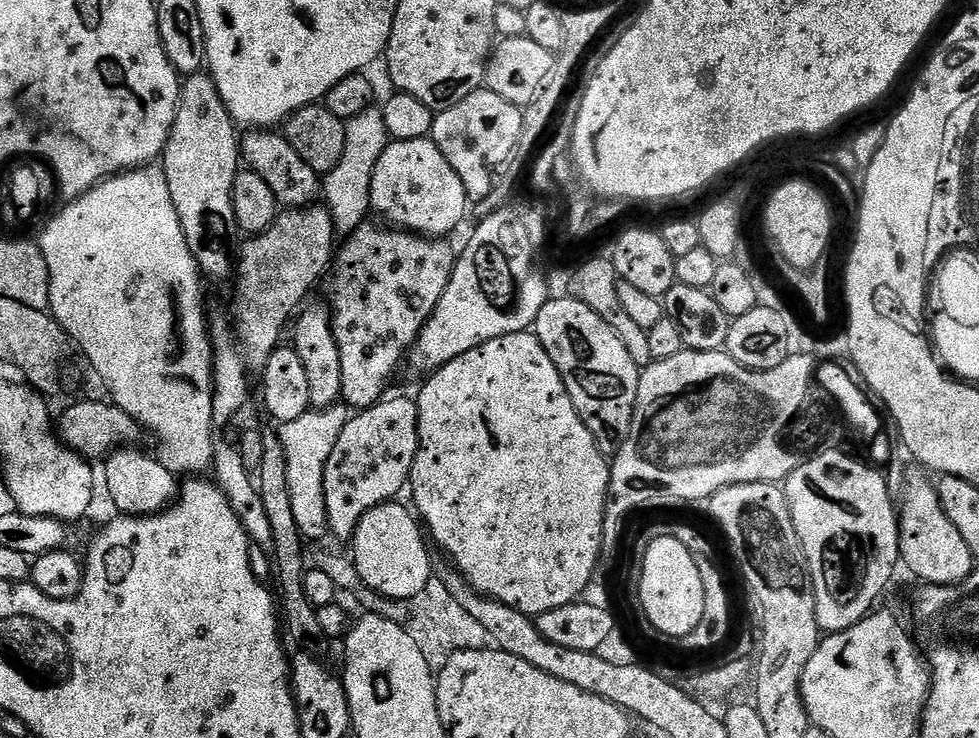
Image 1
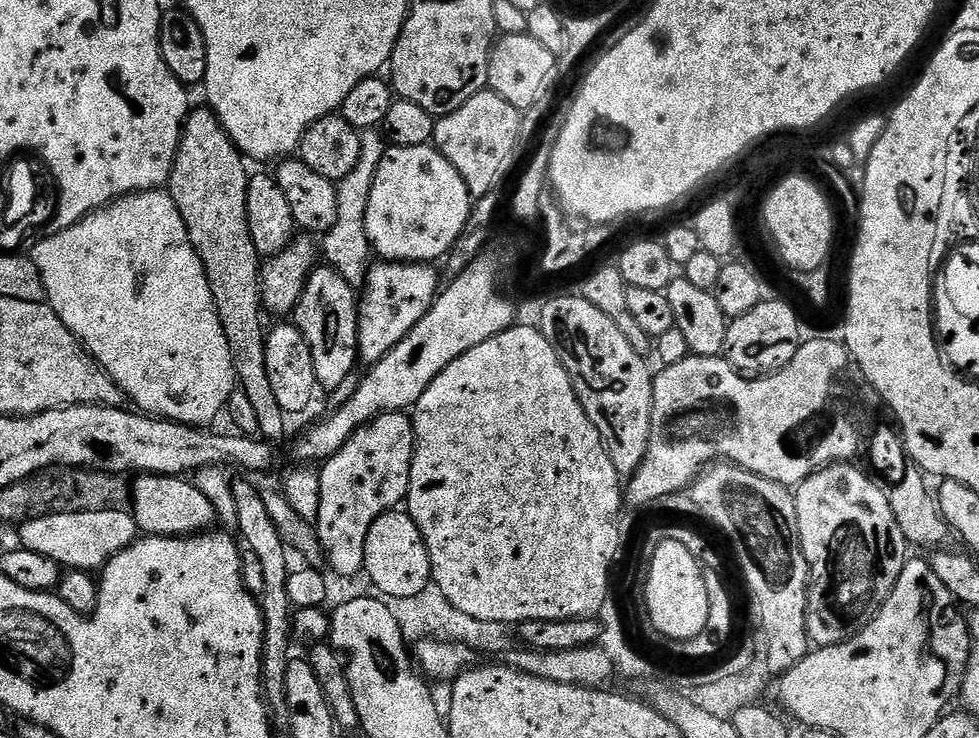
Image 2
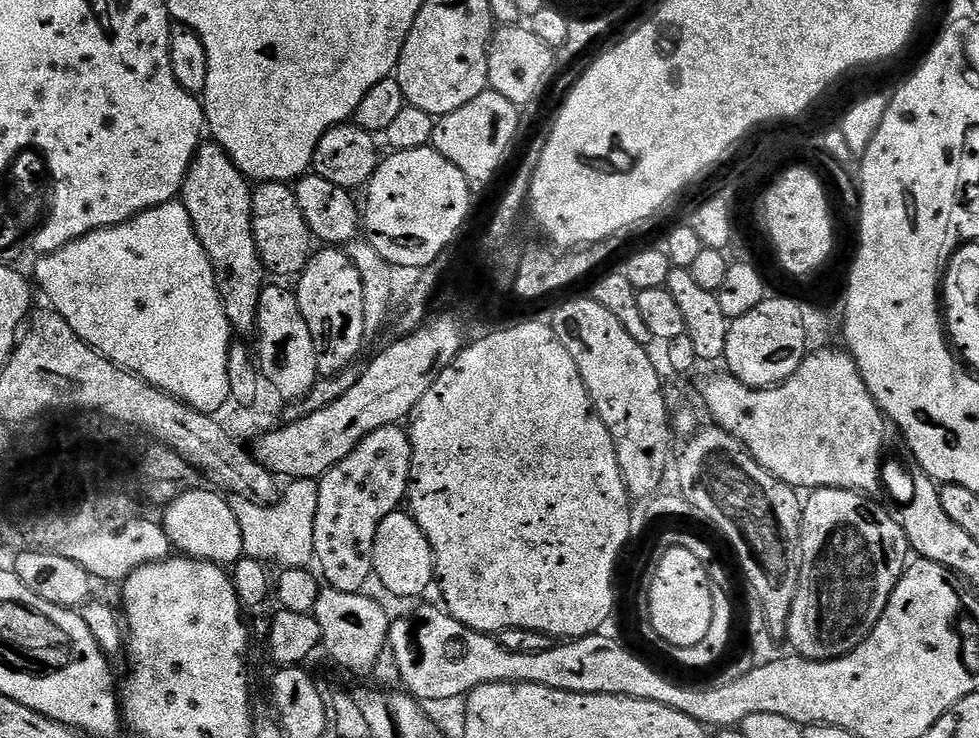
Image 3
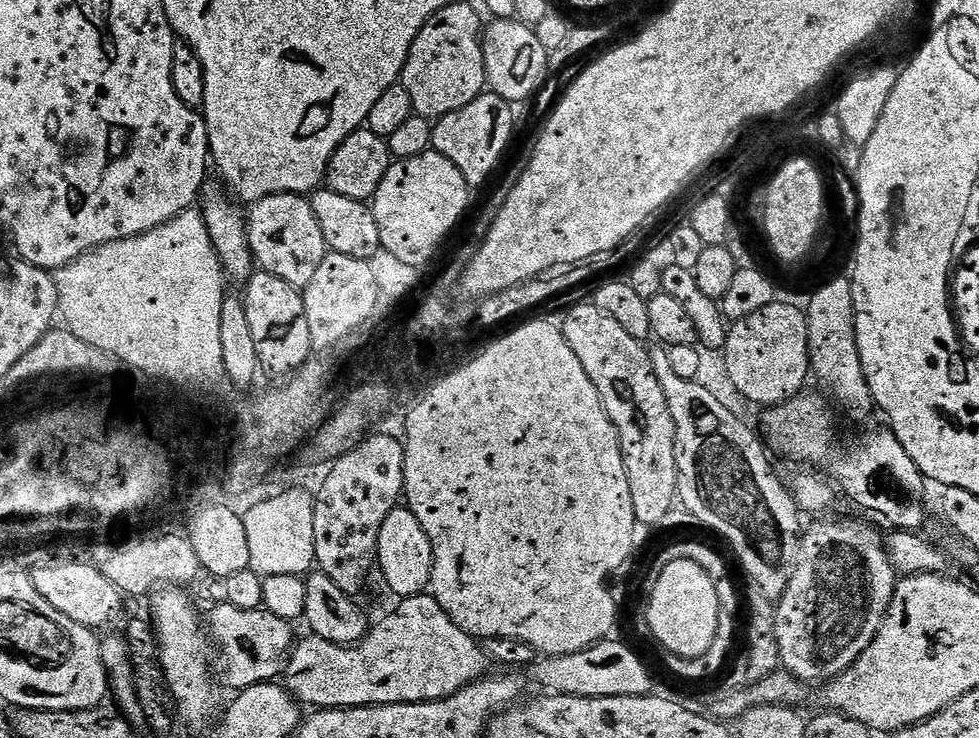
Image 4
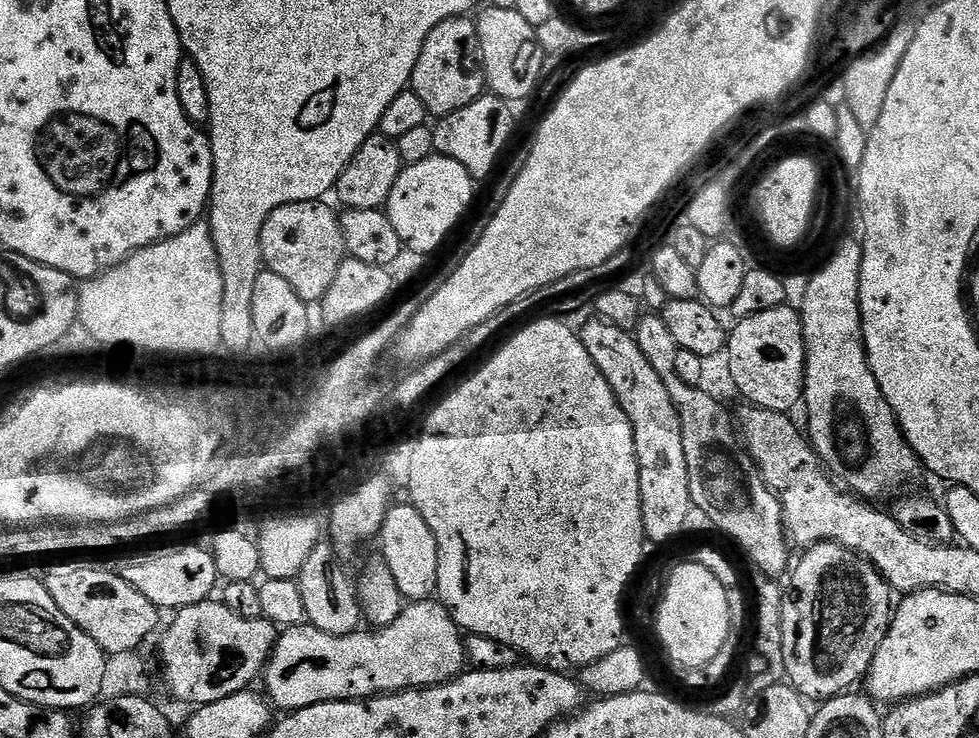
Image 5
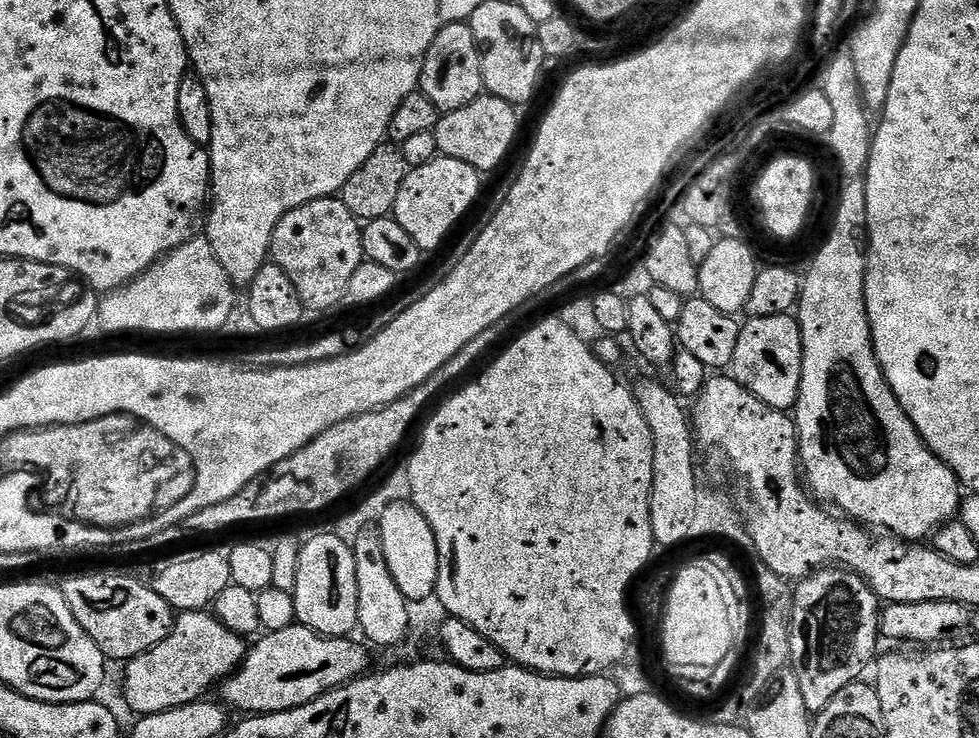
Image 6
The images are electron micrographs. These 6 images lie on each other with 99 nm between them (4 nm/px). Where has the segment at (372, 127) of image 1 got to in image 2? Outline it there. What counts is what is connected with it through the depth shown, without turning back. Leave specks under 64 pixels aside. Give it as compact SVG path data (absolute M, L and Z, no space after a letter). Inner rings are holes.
M364 130L360 132L360 141L362 142L362 154L358 154L358 166L354 166L354 170L350 170L350 174L346 174L346 178L342 178L336 184L336 193L338 194L338 222L334 222L334 226L329 232L323 233L324 248L322 244L322 256L326 259L327 267L333 268L338 274L342 274L342 278L346 278L346 282L350 282L354 286L363 285L368 278L368 270L374 260L374 253L371 244L368 243L368 235L366 234L366 206L370 206L370 186L374 186L374 174L378 174L378 162L382 162L386 151L386 140L379 131Z

